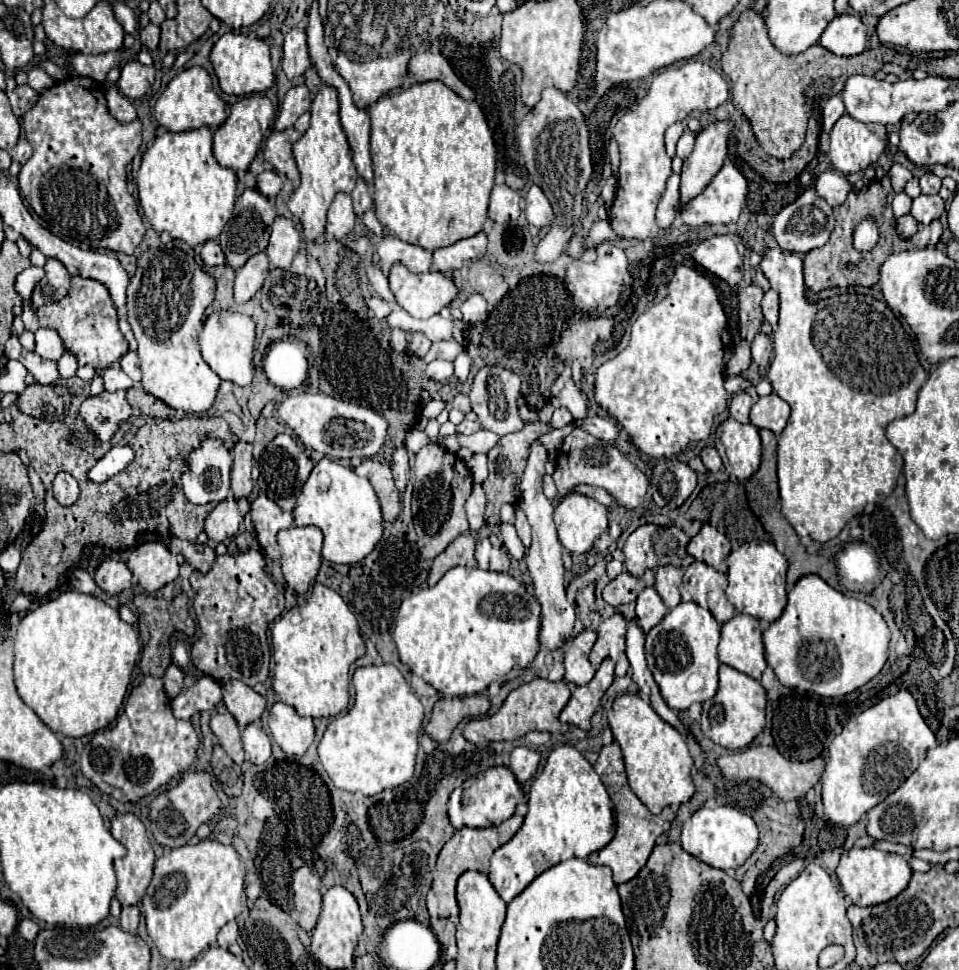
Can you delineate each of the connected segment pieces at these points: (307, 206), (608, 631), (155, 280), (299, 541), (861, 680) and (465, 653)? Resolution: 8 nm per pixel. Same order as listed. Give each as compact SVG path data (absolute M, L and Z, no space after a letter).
M321 84L317 88L317 96L311 104L311 126L307 132L293 144L293 156L297 160L297 168L301 172L301 186L293 192L289 200L289 210L301 222L303 234L307 240L325 238L325 214L333 196L337 192L351 192L359 174L353 166L353 152L349 150L349 142L345 138L341 120L339 120L339 98L333 86Z
M613 614L611 618L607 618L605 622L599 624L597 642L589 654L589 660L595 668L599 668L599 664L605 658L613 658L617 664L615 674L617 676L627 674L629 660L625 656L625 632L627 632L627 622L621 614Z
M149 248L137 258L137 270L129 278L127 286L127 322L131 324L131 330L139 342L139 360L141 360L141 386L145 392L153 394L155 398L163 400L167 406L199 414L211 408L217 396L217 388L221 384L221 378L209 368L209 364L203 360L199 352L199 332L203 328L203 312L213 302L215 296L215 278L207 274L195 258L187 256L179 248Z
M291 526L277 534L277 542L287 584L299 596L305 596L321 566L321 530L317 526Z
M805 574L787 594L787 606L783 614L769 624L763 632L765 644L765 660L775 670L775 676L783 686L799 688L805 692L815 692L819 696L845 696L863 684L867 684L873 676L877 676L887 662L889 648L889 628L883 616L859 598L851 598L831 588L821 576Z
M455 566L453 570L447 570L445 576L435 586L429 586L429 588L413 594L413 596L409 596L409 598L405 598L401 602L399 612L397 612L397 626L395 626L393 638L395 638L397 650L399 650L401 662L407 664L411 668L411 672L415 672L417 676L425 678L441 694L465 696L465 694L481 694L481 692L485 692L491 682L505 684L505 682L517 678L519 672L525 670L533 662L533 658L535 658L535 654L539 650L539 630L541 630L541 606L539 606L535 594L527 592L527 588L521 582L517 582L511 574L491 572L491 570L479 570L479 568L467 568L467 566Z

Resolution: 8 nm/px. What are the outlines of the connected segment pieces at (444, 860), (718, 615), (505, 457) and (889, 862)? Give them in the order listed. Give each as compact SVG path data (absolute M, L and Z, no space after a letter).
M515 814L509 820L505 820L505 822L497 824L497 826L491 826L491 828L461 828L461 830L455 830L455 834L441 848L435 870L433 870L433 884L431 884L431 890L427 894L427 910L429 910L429 914L435 916L435 918L457 920L457 916L459 916L459 906L457 906L457 900L455 900L457 878L467 870L487 872L491 854L501 844L509 842L515 836L515 832L521 828L521 824L523 824L523 816Z
M693 562L683 576L681 602L695 602L697 606L709 610L717 624L723 625L723 622L735 616L733 604L725 598L727 584L725 574L717 572L705 562Z
M531 422L521 428L519 432L513 432L513 434L507 434L503 436L495 448L489 450L489 478L483 482L483 490L487 494L487 526L489 528L495 528L499 526L499 508L501 504L509 502L509 504L515 504L519 502L521 498L521 474L525 470L525 462L527 462L527 456L529 456L529 446L537 440L539 434L547 432L549 430L549 424L545 422Z
M851 848L841 854L835 874L839 878L841 890L845 892L845 896L851 898L851 902L855 906L875 906L875 904L887 902L887 900L895 898L899 892L903 892L905 886L909 884L909 878L913 872L911 872L907 860L899 854L883 852L877 848Z

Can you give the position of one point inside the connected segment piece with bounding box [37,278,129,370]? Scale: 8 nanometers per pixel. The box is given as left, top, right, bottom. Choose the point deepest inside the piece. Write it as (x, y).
(86, 319)

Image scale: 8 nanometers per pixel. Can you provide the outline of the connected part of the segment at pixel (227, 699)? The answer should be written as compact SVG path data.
M241 680L223 684L223 702L227 710L235 716L239 728L245 728L253 720L261 718L265 710L265 698Z

